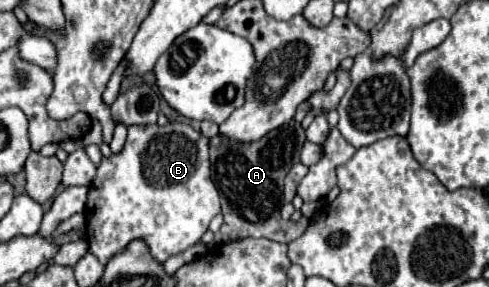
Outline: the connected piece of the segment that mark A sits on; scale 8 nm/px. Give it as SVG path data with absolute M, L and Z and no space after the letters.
M290 121L252 143L240 143L220 133L210 139L212 181L220 191L224 215L224 223L214 235L218 245L246 237L266 237L276 243L290 243L306 231L310 223L308 219L302 217L300 221L284 221L280 217L284 177L296 163L300 163L304 143L306 129L298 121Z

